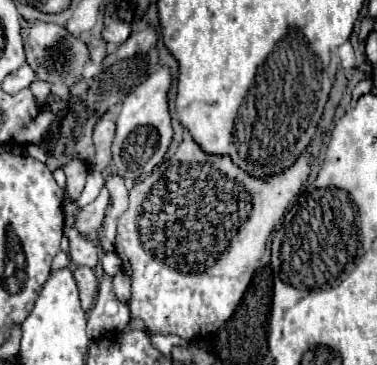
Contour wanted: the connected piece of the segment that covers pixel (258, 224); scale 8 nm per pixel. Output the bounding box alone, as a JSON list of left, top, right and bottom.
[116,137,312,341]

